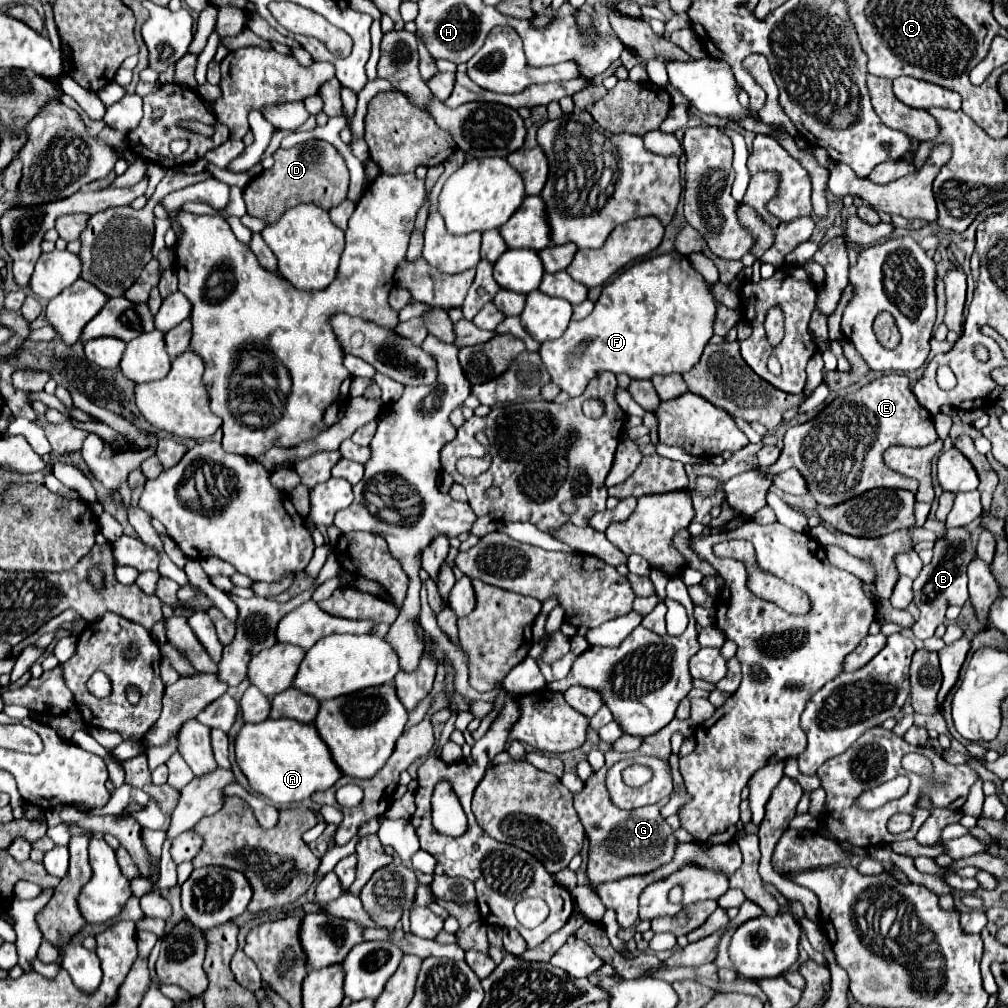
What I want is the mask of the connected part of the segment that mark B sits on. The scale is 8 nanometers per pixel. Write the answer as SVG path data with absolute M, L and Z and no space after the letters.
M966 529L948 531L944 539L938 539L934 545L934 559L920 571L914 579L914 605L920 609L920 619L912 627L912 633L918 639L928 639L934 635L936 627L944 623L944 613L950 605L962 607L968 601L968 577L966 567L974 559L974 545Z

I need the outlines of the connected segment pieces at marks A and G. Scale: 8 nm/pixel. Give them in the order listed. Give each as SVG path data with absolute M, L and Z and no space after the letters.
M266 719L262 723L250 725L246 723L234 741L236 747L236 763L242 769L242 773L248 779L248 785L252 791L268 797L274 805L290 805L300 803L308 799L314 791L324 791L336 783L336 779L342 775L336 763L332 763L330 751L326 743L320 739L314 725L304 725L296 719Z
M608 751L606 765L600 771L592 773L592 777L584 783L584 789L578 795L574 795L574 807L590 839L588 867L586 867L590 889L596 889L600 883L616 881L626 875L648 873L668 863L668 859L672 859L674 855L676 839L668 823L660 817L660 809L668 803L668 797L652 807L642 807L642 809L632 809L632 811L612 805L608 797L608 789L606 789L606 771L620 759L624 759L622 753Z

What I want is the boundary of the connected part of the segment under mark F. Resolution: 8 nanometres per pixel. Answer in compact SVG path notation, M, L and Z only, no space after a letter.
M672 251L672 253L666 253L666 255L656 255L656 257L650 257L650 259L644 259L644 261L638 261L634 263L632 267L628 267L626 271L622 271L618 277L614 277L600 293L598 301L594 303L594 311L582 319L582 321L570 321L566 333L556 339L556 341L546 341L542 343L540 347L540 357L542 357L542 363L546 367L546 371L550 373L550 381L554 385L558 385L562 391L566 391L570 397L578 397L584 393L586 385L596 379L598 375L602 375L604 371L610 371L610 373L626 373L630 379L652 379L652 375L670 375L670 373L686 373L690 371L698 361L700 361L700 355L702 355L702 349L704 345L708 343L708 339L712 337L712 319L714 319L714 313L716 313L716 297L710 289L710 285L702 279L700 273L696 273L688 261L688 257Z

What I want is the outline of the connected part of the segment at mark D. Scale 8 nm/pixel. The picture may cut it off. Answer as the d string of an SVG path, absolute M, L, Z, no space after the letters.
M310 139L290 149L278 149L274 153L274 167L252 177L244 187L244 203L248 215L264 219L266 225L272 225L280 219L280 215L298 203L314 203L324 211L338 207L346 199L348 185L350 173L338 149L328 141Z

